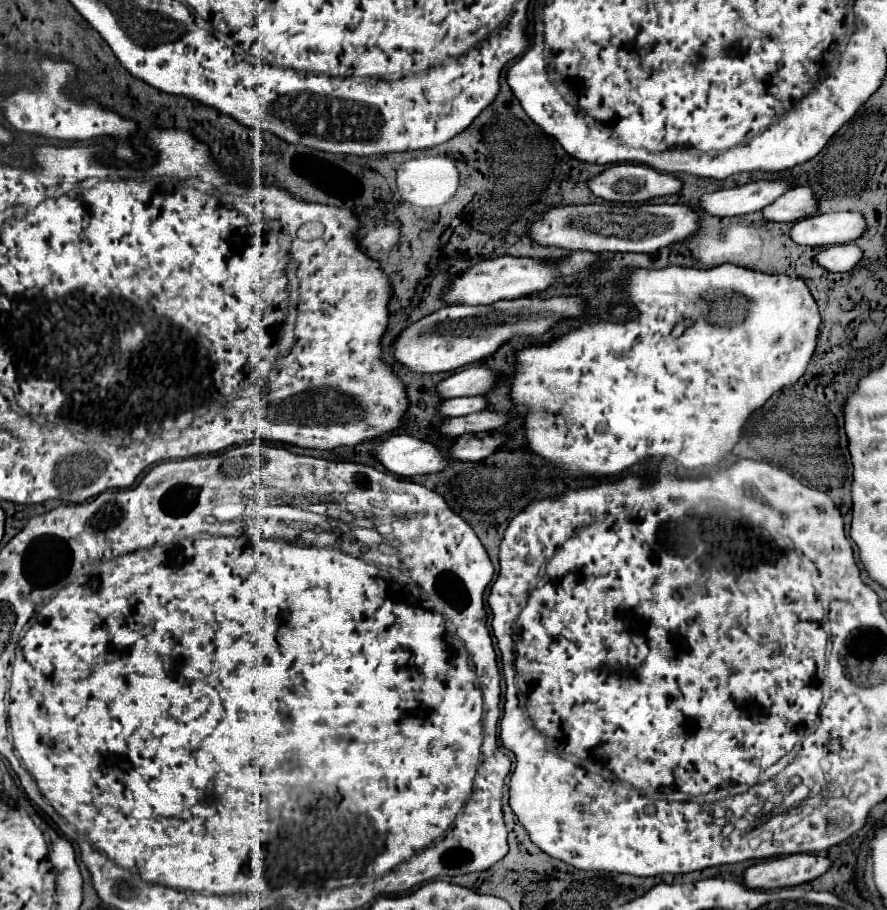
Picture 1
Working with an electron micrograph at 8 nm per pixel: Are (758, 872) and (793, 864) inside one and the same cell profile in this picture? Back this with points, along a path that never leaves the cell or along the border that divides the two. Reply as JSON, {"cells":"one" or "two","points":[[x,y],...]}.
{"cells":"one","points":[[775,866]]}

